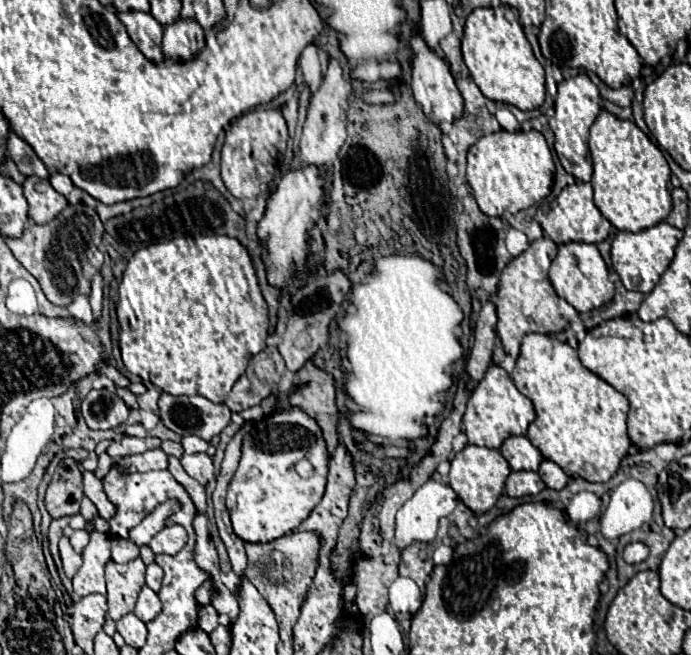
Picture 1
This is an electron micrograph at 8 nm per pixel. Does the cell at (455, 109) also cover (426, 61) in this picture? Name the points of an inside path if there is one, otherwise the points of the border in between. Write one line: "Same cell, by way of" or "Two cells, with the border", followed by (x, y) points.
Same cell, by way of (453, 109), (441, 90)

